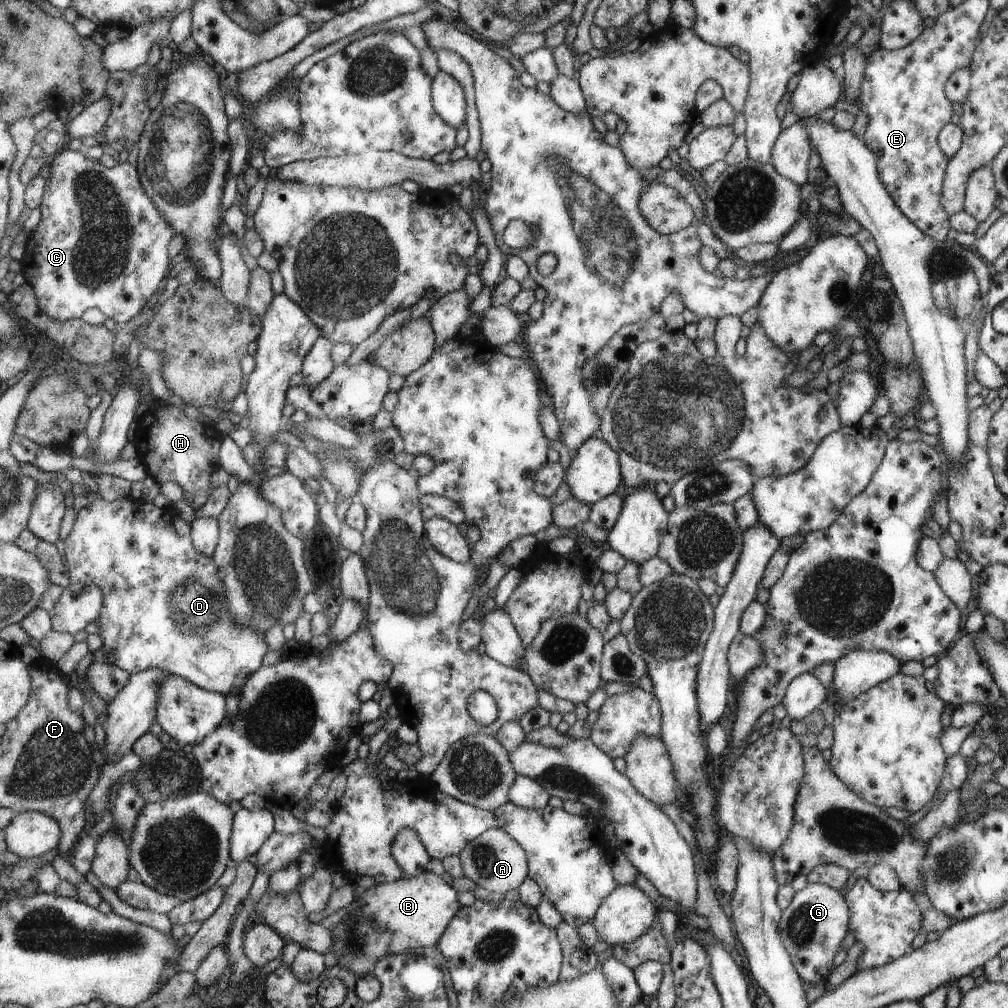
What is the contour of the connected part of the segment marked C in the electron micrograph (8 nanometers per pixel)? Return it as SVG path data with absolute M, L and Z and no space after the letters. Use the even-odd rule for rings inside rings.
M65 148L49 162L50 177L46 182L45 196L41 206L41 220L38 227L31 232L27 238L26 252L19 256L21 264L21 272L27 282L34 290L37 303L41 312L48 318L67 322L68 320L80 319L85 310L96 307L100 309L107 317L111 318L118 326L123 326L125 322L129 322L131 318L137 318L135 314L145 306L145 302L151 298L151 294L159 288L159 282L168 276L167 268L169 268L168 244L174 235L170 224L162 217L162 213L155 208L153 201L146 195L141 188L139 177L137 174L136 164L117 162L111 168L89 160L83 156L83 149L74 151Z

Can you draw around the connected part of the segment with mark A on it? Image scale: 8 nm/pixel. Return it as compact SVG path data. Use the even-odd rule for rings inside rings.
M487 829L477 838L471 839L457 856L463 869L462 876L469 878L477 887L492 893L503 895L512 891L528 876L529 868L524 848L503 829Z

